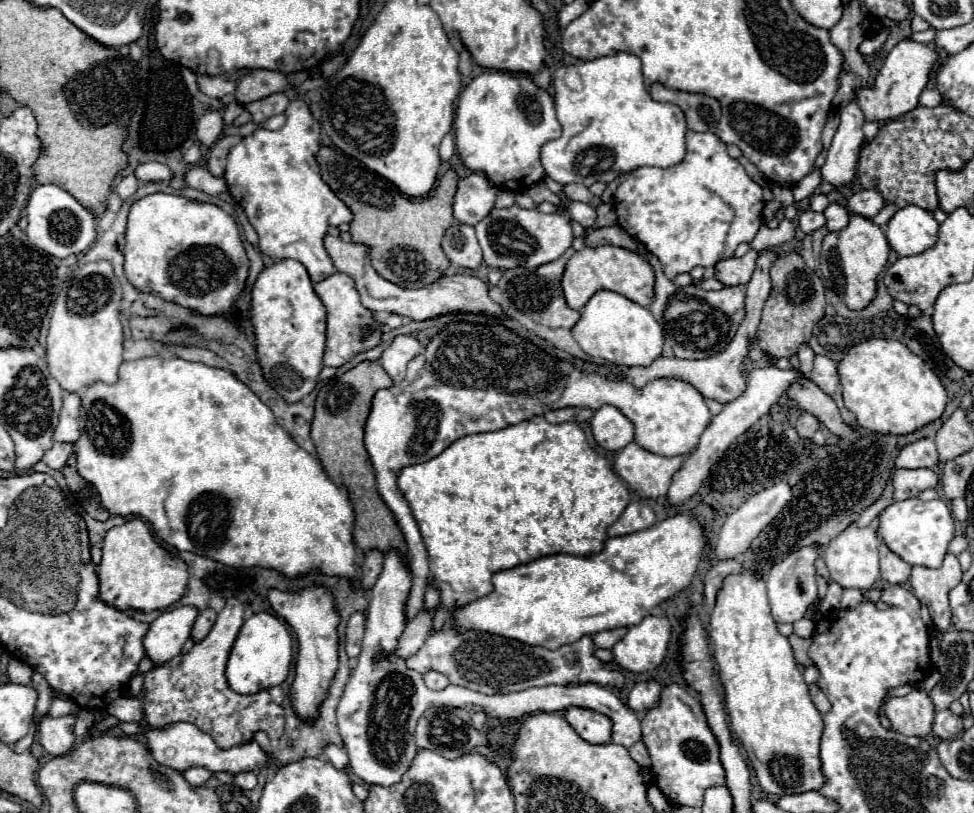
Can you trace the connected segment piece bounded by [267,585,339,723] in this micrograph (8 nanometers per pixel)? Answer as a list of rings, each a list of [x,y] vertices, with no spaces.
[[[311,585],[295,593],[271,589],[267,599],[275,613],[281,615],[297,635],[299,653],[295,663],[295,681],[291,685],[289,695],[295,715],[305,723],[313,723],[319,717],[319,707],[325,701],[329,685],[339,667],[339,635],[337,635],[339,613],[333,595],[329,589],[321,585]]]

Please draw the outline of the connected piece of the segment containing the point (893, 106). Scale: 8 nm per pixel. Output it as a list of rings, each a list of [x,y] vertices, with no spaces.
[[[905,37],[903,41],[899,41],[893,47],[893,51],[887,55],[883,69],[879,71],[875,79],[875,87],[861,89],[857,93],[857,101],[859,101],[859,107],[865,119],[867,121],[889,121],[889,119],[897,119],[909,113],[911,109],[915,109],[919,105],[921,91],[927,87],[927,83],[933,77],[937,61],[939,61],[937,49],[929,47],[927,43],[917,43],[911,37]]]

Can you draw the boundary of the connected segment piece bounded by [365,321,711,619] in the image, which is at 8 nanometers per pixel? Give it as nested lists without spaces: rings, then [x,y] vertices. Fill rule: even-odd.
[[[453,321],[449,323],[425,349],[425,353],[417,355],[409,367],[407,377],[393,385],[391,389],[381,389],[373,397],[373,407],[365,425],[365,447],[369,451],[371,463],[375,467],[375,479],[377,479],[377,491],[387,503],[387,507],[393,511],[397,525],[403,531],[403,537],[407,541],[409,549],[409,567],[413,575],[413,587],[411,595],[405,605],[407,619],[413,619],[423,609],[423,595],[425,585],[429,579],[429,561],[427,561],[427,549],[423,545],[419,527],[415,523],[415,517],[411,513],[411,507],[407,505],[405,497],[397,489],[397,477],[401,469],[417,463],[425,463],[433,457],[437,457],[441,451],[445,451],[453,441],[473,435],[473,433],[485,433],[485,431],[497,431],[505,429],[509,425],[515,425],[523,419],[529,419],[533,415],[543,415],[549,409],[561,409],[561,407],[589,407],[599,409],[601,405],[615,405],[623,415],[627,415],[635,425],[635,443],[643,449],[675,457],[675,455],[689,455],[695,451],[695,445],[699,445],[699,437],[703,429],[711,423],[711,413],[705,405],[705,397],[687,381],[681,379],[655,379],[647,383],[643,389],[635,389],[627,379],[607,379],[597,373],[579,371],[571,363],[559,361],[547,353],[543,353],[537,345],[517,337],[509,329],[505,329],[499,323],[469,323],[469,321]]]

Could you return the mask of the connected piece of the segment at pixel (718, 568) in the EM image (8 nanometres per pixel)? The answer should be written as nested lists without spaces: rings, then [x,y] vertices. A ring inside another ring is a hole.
[[[719,561],[715,567],[709,569],[709,573],[705,575],[705,603],[707,605],[715,605],[715,597],[719,593],[719,589],[723,587],[723,581],[727,575],[731,573],[739,573],[739,561]]]

